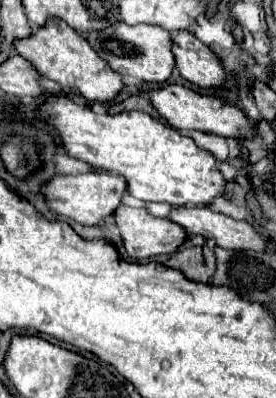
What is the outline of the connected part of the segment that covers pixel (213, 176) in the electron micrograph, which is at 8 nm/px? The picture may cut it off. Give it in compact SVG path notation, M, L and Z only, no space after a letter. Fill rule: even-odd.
M67 96L49 98L41 106L41 116L59 130L63 138L63 146L69 152L69 156L79 158L83 162L89 162L95 170L105 170L109 174L121 174L125 176L129 184L129 194L135 198L141 198L145 202L165 202L171 206L209 206L215 198L225 198L227 194L227 180L223 178L221 170L217 168L217 160L211 152L199 148L193 138L183 136L179 130L151 118L145 112L123 112L117 116L99 116L87 106L75 104Z

